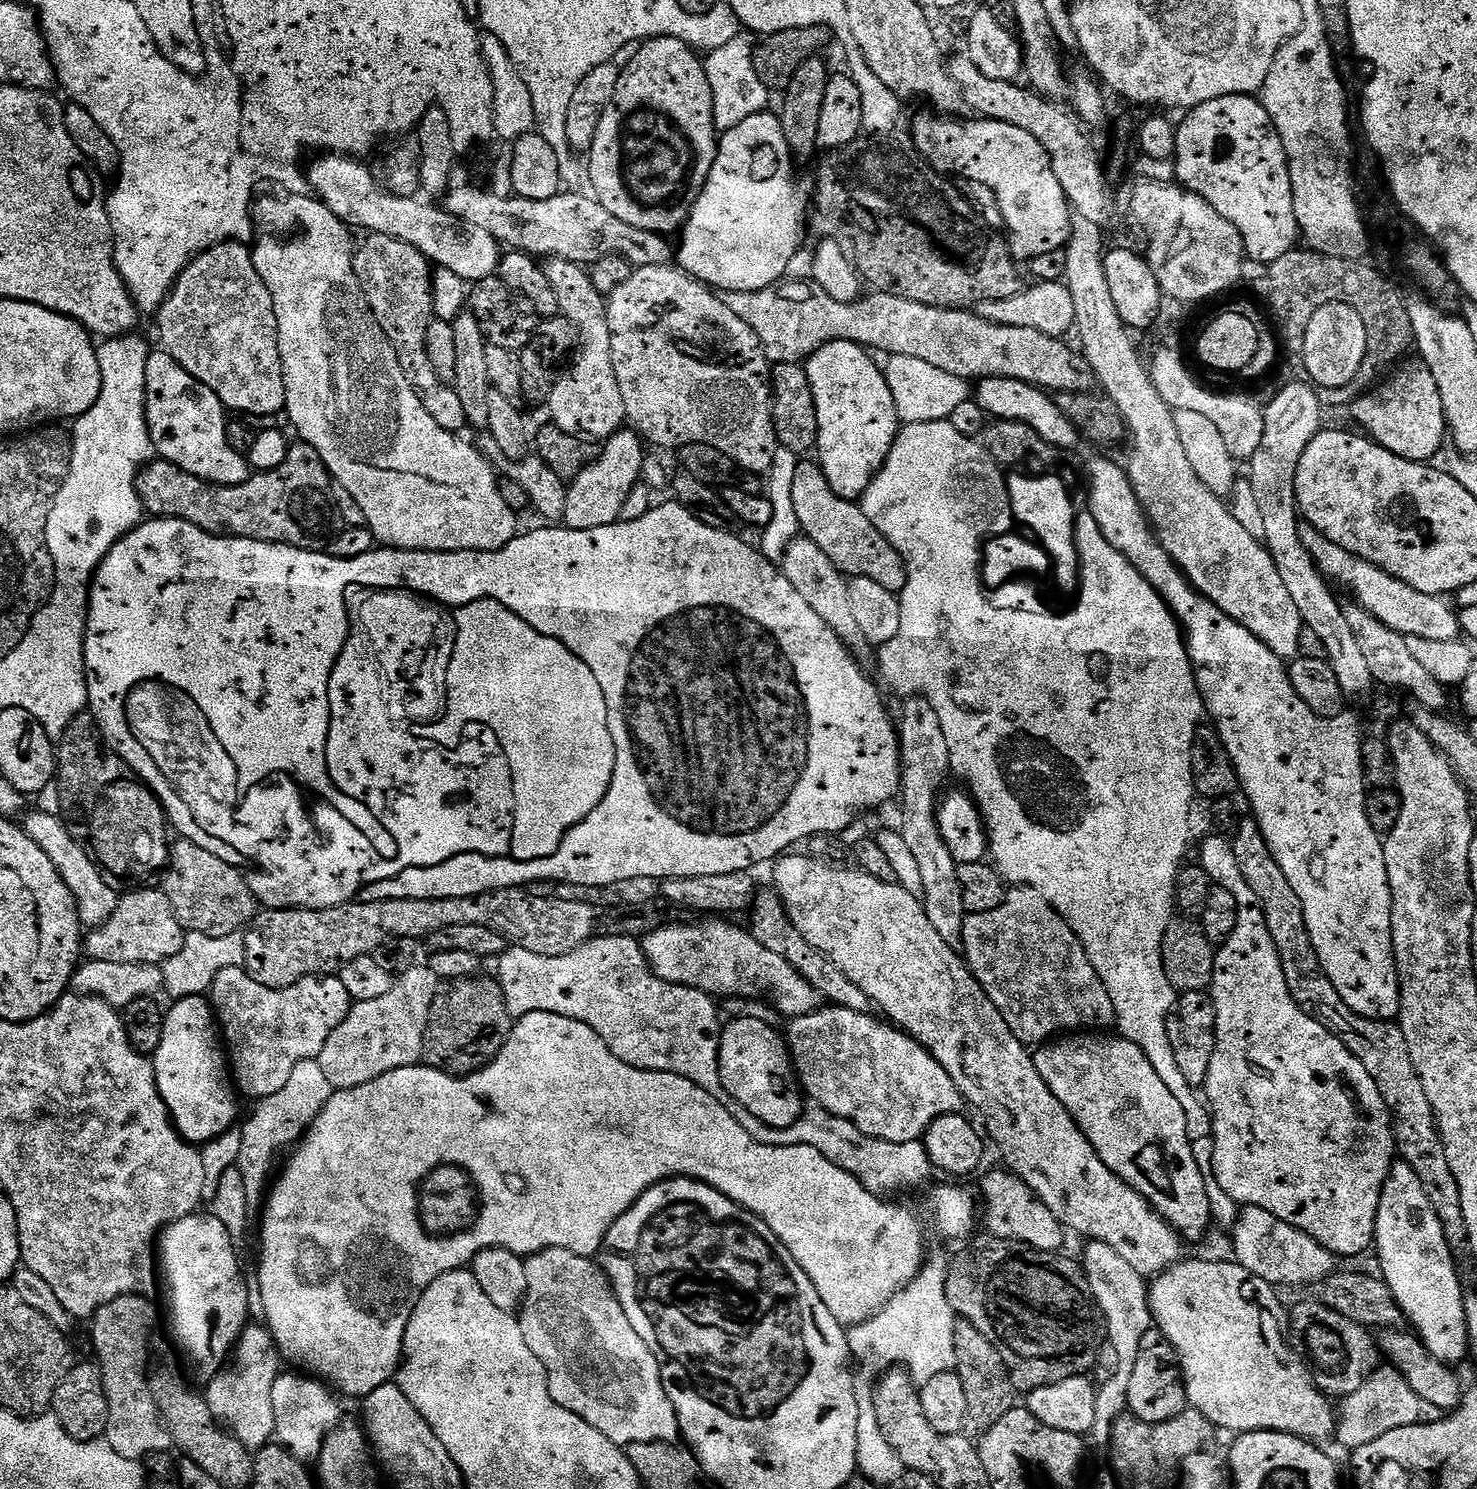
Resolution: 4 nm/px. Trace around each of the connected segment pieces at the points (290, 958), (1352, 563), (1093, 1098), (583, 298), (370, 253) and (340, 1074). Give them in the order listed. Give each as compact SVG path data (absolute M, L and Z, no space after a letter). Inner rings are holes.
M523 887L519 888L496 888L492 892L483 892L477 896L467 896L466 898L438 898L437 900L423 900L422 898L414 898L413 900L362 900L359 902L349 902L339 904L333 908L269 908L267 910L257 911L256 919L252 921L250 927L243 933L245 940L245 960L246 971L249 976L253 976L257 982L267 988L289 988L294 986L299 980L305 980L307 976L326 976L329 974L339 973L345 964L354 962L354 958L359 956L371 956L378 950L378 946L382 946L387 940L396 938L427 938L438 930L444 930L446 926L486 926L490 930L494 930L498 934L502 934L505 941L509 945L517 948L525 948L534 954L542 954L543 956L561 956L568 954L582 946L588 940L593 939L598 932L598 912L586 902L562 902L557 896L550 898L534 898L534 894L530 894Z
M1307 522L1301 523L1300 537L1302 546L1306 546L1306 550L1312 555L1325 577L1329 581L1338 580L1345 584L1356 595L1353 596L1355 601L1374 618L1386 622L1390 630L1398 630L1406 637L1430 638L1430 642L1450 642L1461 639L1460 617L1457 609L1451 603L1447 604L1449 602L1447 599L1422 594L1406 582L1394 578L1388 572L1383 572L1378 566L1356 559L1346 550L1342 550L1342 546L1331 544L1317 528Z
M1084 1030L1079 1034L1064 1034L1034 1052L1038 1074L1050 1086L1054 1098L1066 1106L1070 1118L1086 1134L1090 1146L1110 1166L1122 1182L1126 1182L1169 1226L1175 1228L1185 1241L1200 1240L1213 1223L1210 1214L1210 1198L1206 1195L1206 1182L1201 1161L1196 1161L1194 1142L1186 1134L1186 1113L1176 1101L1174 1094L1164 1085L1162 1078L1154 1071L1154 1066L1146 1059L1146 1054L1134 1042L1119 1034L1097 1034Z
M552 258L544 264L544 273L546 278L550 278L550 286L554 286L560 315L574 322L580 335L578 355L554 386L546 411L552 415L551 423L566 430L566 434L603 442L621 431L626 424L626 406L622 402L622 390L614 374L607 299L600 293L598 286L594 286L588 268L583 264Z
M393 236L367 237L364 245L355 249L352 261L358 274L358 282L374 310L374 318L378 318L378 326L386 330L386 338L394 346L394 354L398 354L398 362L402 362L402 374L406 374L406 382L418 394L422 406L426 406L426 414L442 426L447 432L463 433L469 427L466 410L462 406L462 398L458 398L455 387L442 379L430 362L430 354L426 350L426 330L434 318L432 311L432 273L433 265L410 242L402 242Z
M415 964L401 973L392 984L389 993L379 998L355 1001L343 1022L326 1040L325 1046L317 1056L320 1067L329 1079L335 1091L353 1089L354 1086L365 1085L374 1078L381 1077L390 1070L415 1067L424 1053L425 1030L429 1022L430 1006L440 993L442 981L430 970L427 964Z

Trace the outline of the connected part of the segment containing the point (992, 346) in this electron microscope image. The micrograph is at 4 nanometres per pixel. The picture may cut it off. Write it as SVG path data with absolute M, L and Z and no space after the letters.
M785 279L777 282L771 288L763 288L757 292L726 292L722 299L754 334L758 334L758 342L766 354L769 365L778 363L796 363L807 361L824 344L832 340L849 340L869 350L877 348L886 352L889 357L908 355L910 358L920 358L930 362L940 370L967 382L979 382L990 376L1002 376L1011 380L1021 380L1027 384L1034 384L1052 394L1085 392L1087 393L1097 383L1098 377L1083 351L1071 348L1058 336L1044 334L1042 330L1027 328L1026 326L1010 326L990 322L982 318L975 311L958 308L935 308L926 306L922 302L914 302L910 298L898 298L889 292L875 290L861 295L853 304L838 302L830 298L822 286L818 286L811 279Z

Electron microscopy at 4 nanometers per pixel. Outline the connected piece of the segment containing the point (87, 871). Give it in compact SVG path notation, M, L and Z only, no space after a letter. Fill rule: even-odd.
M30 812L22 820L24 833L30 838L34 838L34 842L38 842L38 846L42 846L42 850L46 850L46 854L54 862L58 874L62 874L62 882L66 882L66 886L76 899L76 908L80 911L81 925L88 930L102 926L110 918L110 914L114 914L114 910L118 906L120 901L118 892L115 892L104 881L106 879L105 873L98 867L95 859L90 855L89 849L85 845L83 848L68 833L67 826L63 824L65 821L59 815L56 817L51 816L48 812Z

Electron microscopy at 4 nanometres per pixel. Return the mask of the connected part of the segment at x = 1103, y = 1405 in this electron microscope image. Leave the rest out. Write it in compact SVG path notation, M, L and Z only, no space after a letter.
M1094 1240L1085 1245L1084 1256L1082 1255L1084 1273L1090 1282L1090 1290L1096 1299L1096 1307L1100 1309L1102 1328L1106 1333L1107 1343L1108 1340L1112 1343L1112 1352L1116 1355L1116 1369L1105 1378L1104 1385L1101 1383L1096 1389L1094 1426L1090 1433L1091 1439L1094 1438L1098 1443L1107 1445L1112 1438L1112 1424L1119 1416L1125 1415L1130 1394L1130 1374L1134 1374L1134 1362L1138 1362L1138 1346L1142 1346L1142 1338L1146 1335L1146 1330L1153 1327L1154 1321L1148 1305L1149 1285L1146 1283L1146 1278L1138 1274L1138 1270L1134 1270L1134 1266L1130 1266L1130 1262L1126 1262L1122 1254L1118 1254L1118 1250L1114 1250L1108 1244L1103 1244L1101 1240Z

